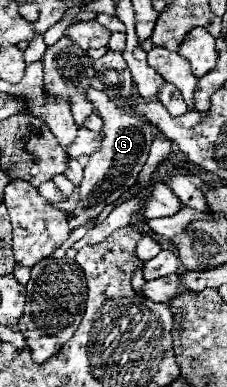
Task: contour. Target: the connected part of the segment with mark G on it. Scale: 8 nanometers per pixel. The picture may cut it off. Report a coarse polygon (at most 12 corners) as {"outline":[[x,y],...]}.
{"outline":[[85,89],[103,117],[71,231],[137,183],[153,127],[103,91]]}

